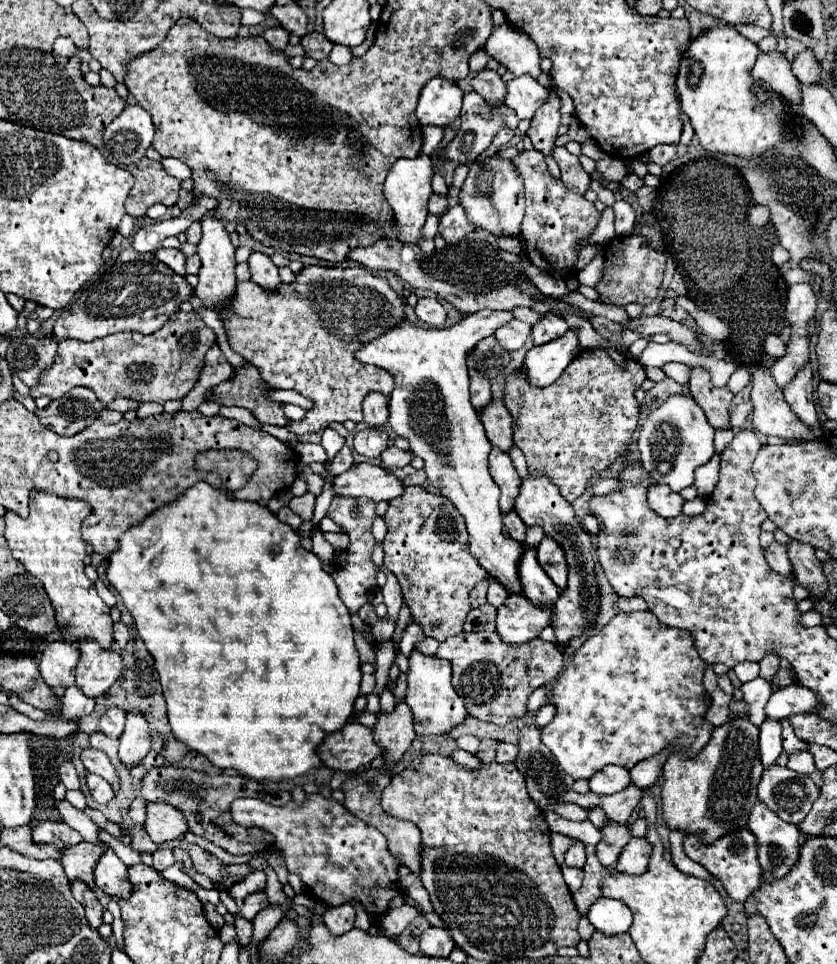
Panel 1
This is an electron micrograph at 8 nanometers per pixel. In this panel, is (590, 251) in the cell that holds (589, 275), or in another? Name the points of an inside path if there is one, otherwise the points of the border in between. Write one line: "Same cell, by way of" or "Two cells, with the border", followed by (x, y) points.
Two cells, with the border (577, 272), (582, 271), (582, 269), (584, 269), (585, 266), (589, 266), (592, 262), (592, 259), (601, 252)

